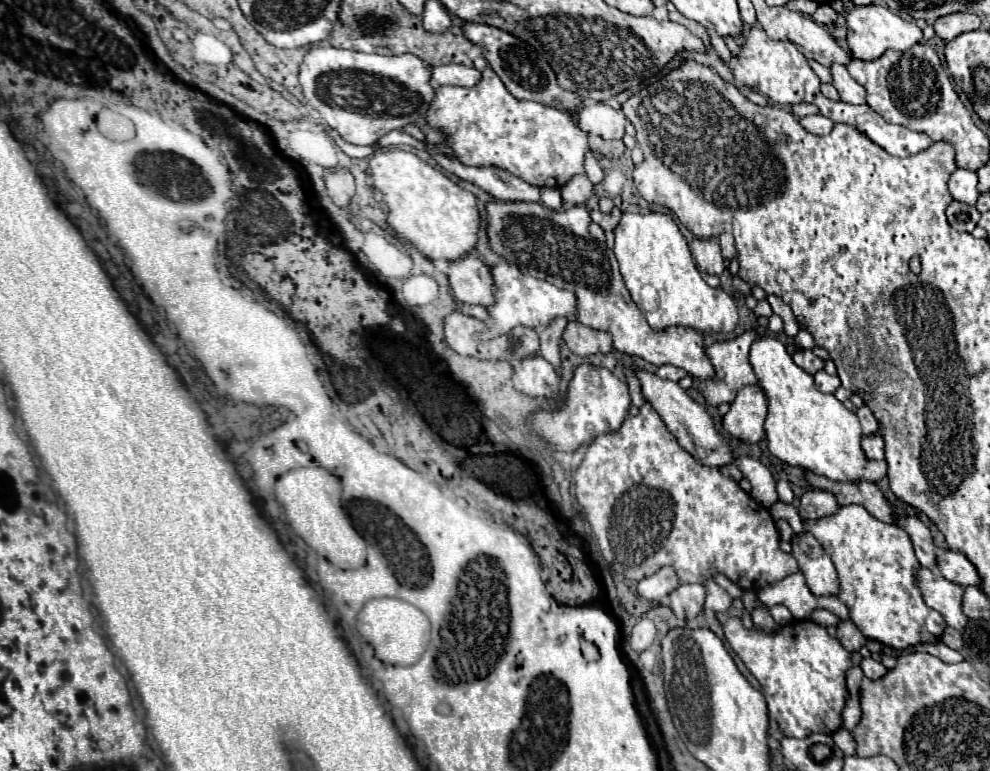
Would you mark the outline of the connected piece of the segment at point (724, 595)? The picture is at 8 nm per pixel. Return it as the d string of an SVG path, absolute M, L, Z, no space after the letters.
M710 580L706 584L706 602L704 602L704 608L706 610L712 610L712 612L726 612L732 604L732 598L728 596L728 592L716 584L714 580Z

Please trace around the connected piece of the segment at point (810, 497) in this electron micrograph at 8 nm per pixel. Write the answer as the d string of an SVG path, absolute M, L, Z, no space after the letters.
M808 490L800 498L800 506L798 506L798 514L802 520L818 520L830 516L836 510L838 510L838 502L830 492L824 490Z

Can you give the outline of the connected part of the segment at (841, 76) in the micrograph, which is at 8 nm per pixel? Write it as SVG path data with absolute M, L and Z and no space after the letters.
M832 64L830 66L832 74L832 84L838 90L840 98L848 104L866 104L866 90L848 74L846 66L842 64Z

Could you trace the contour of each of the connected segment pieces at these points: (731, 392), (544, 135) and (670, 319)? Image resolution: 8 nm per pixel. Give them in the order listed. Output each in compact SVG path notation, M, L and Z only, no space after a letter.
M748 330L748 332L744 332L742 336L738 336L734 340L716 342L716 344L712 344L712 346L706 348L706 356L708 356L708 360L714 366L714 378L704 380L704 382L702 380L696 380L696 384L698 384L698 392L704 396L704 400L710 406L730 404L734 400L738 388L748 386L748 384L756 384L754 370L750 368L750 362L748 362L748 352L750 352L750 346L752 346L752 342L756 338L758 338L758 334L754 330Z
M486 68L480 84L472 88L440 86L428 108L428 124L452 136L448 144L466 166L506 168L538 188L560 188L566 180L584 172L588 134L562 110L512 96L492 68Z
M658 210L646 214L624 212L614 228L614 238L614 254L624 284L654 330L666 326L690 326L698 332L734 330L738 322L734 300L722 288L712 288L702 280L688 240L672 214Z

